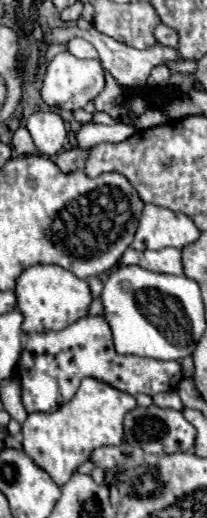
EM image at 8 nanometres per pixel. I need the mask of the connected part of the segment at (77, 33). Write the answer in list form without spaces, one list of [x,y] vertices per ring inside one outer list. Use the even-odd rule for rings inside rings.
[[[62,25],[62,27],[56,27],[56,29],[52,29],[52,31],[48,33],[48,41],[58,41],[58,43],[68,43],[72,37],[84,37],[84,39],[88,39],[88,41],[96,47],[98,59],[102,61],[102,67],[118,81],[118,85],[122,85],[122,87],[126,87],[126,89],[134,89],[134,91],[136,91],[136,89],[142,89],[142,87],[146,85],[146,79],[148,79],[150,71],[152,71],[156,65],[160,65],[160,63],[164,63],[164,61],[176,61],[176,59],[180,59],[178,53],[176,53],[176,49],[162,47],[162,45],[154,45],[152,49],[144,49],[144,51],[132,49],[132,47],[128,47],[128,45],[124,45],[124,43],[120,43],[120,41],[116,41],[116,39],[112,39],[112,37],[104,35],[104,33],[100,33],[100,31],[96,31],[94,27],[88,29],[88,31],[82,31],[82,29],[78,29],[78,27]]]

